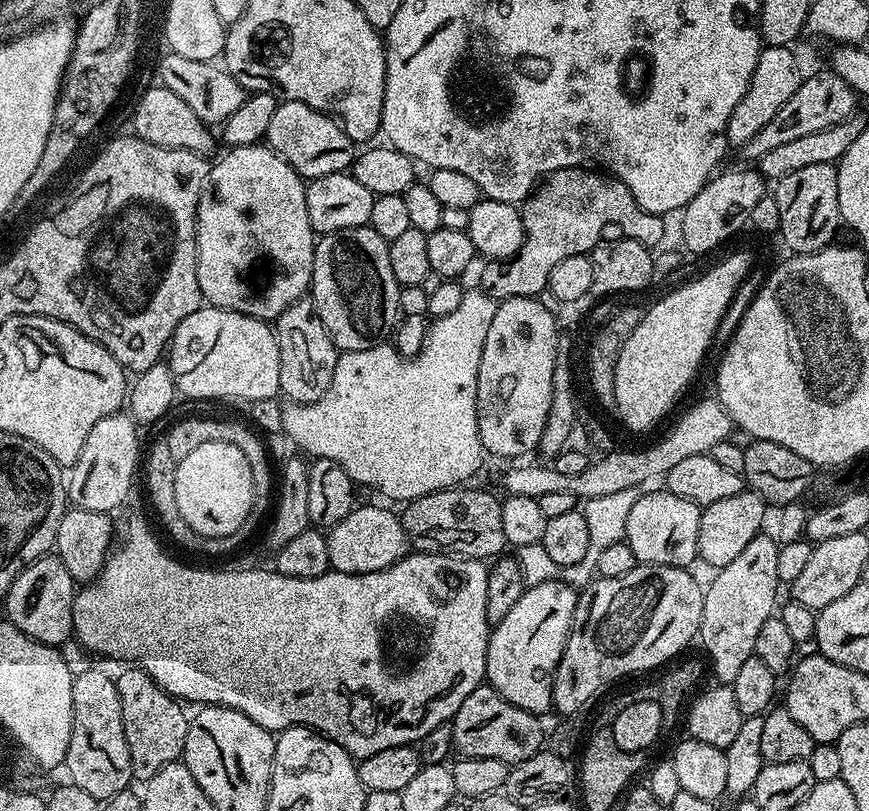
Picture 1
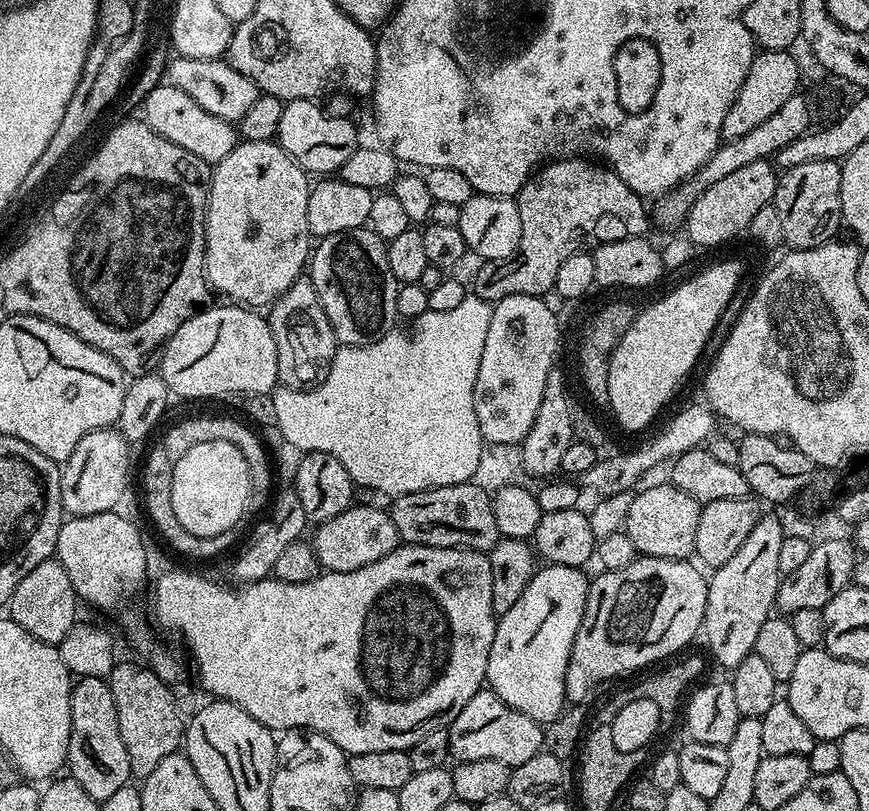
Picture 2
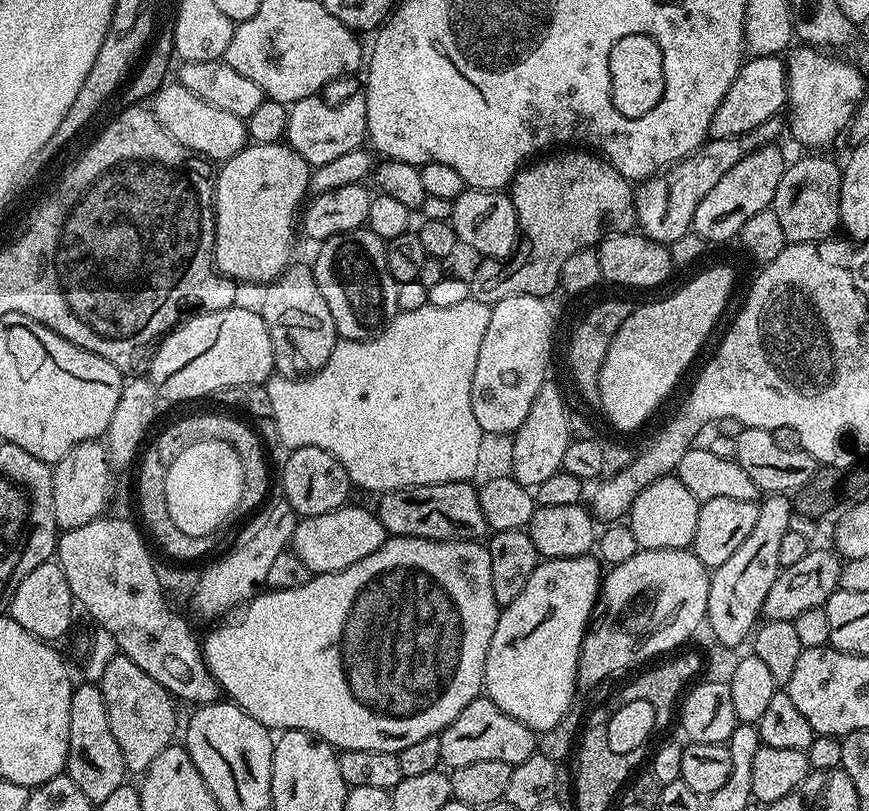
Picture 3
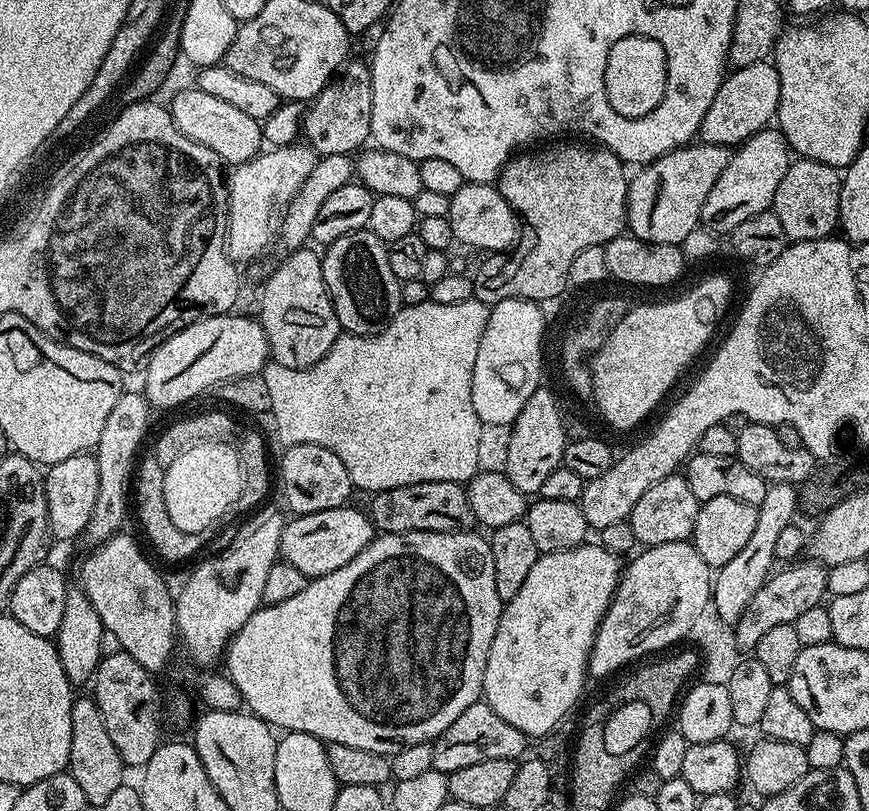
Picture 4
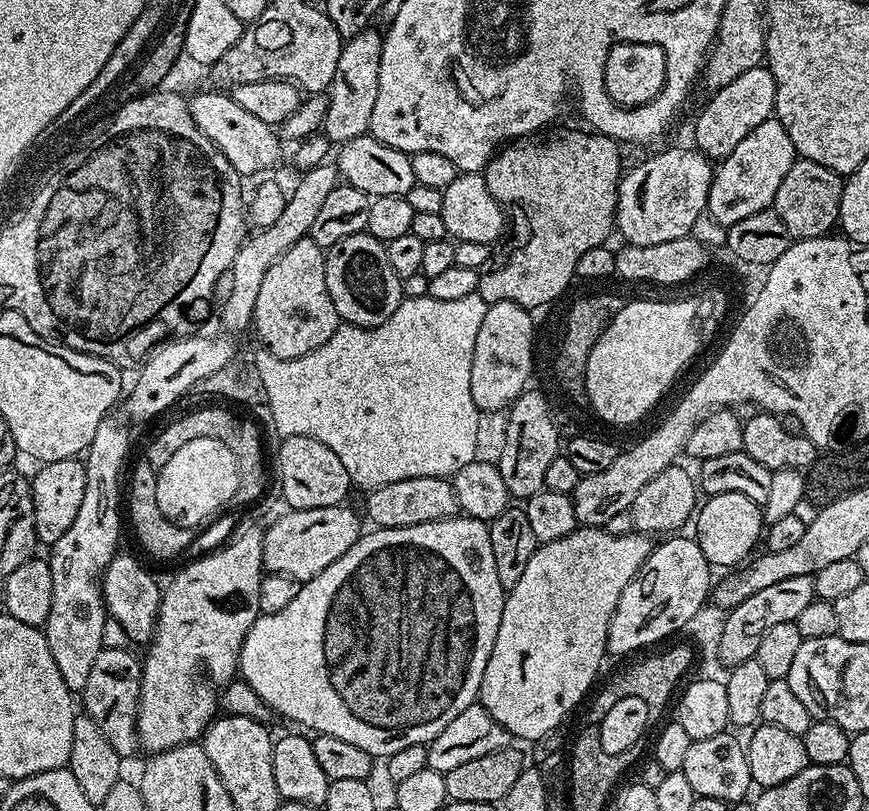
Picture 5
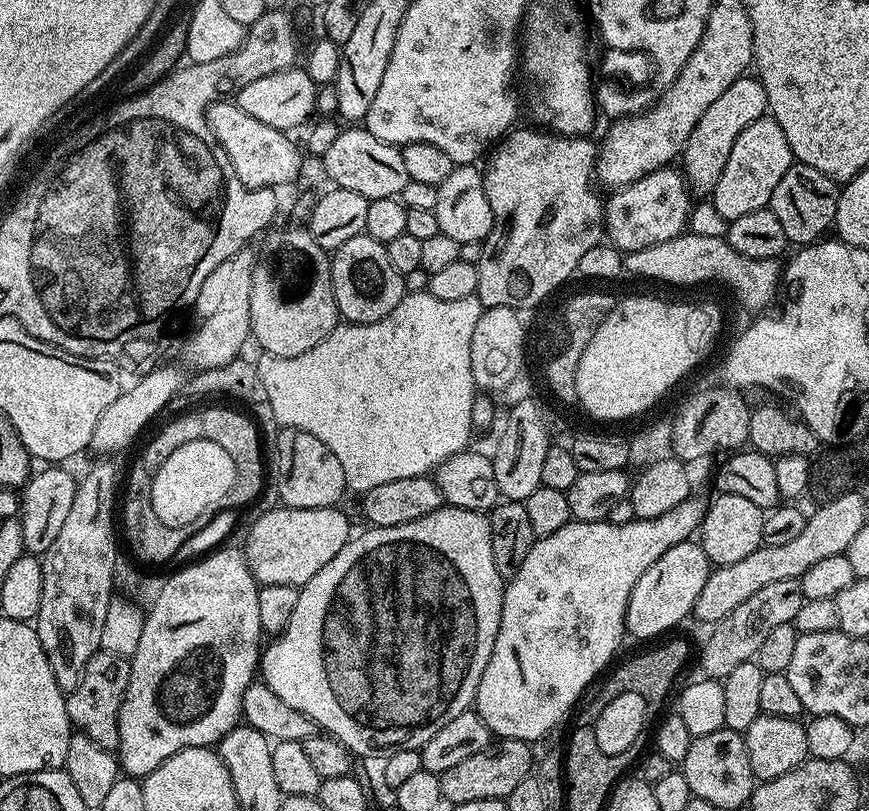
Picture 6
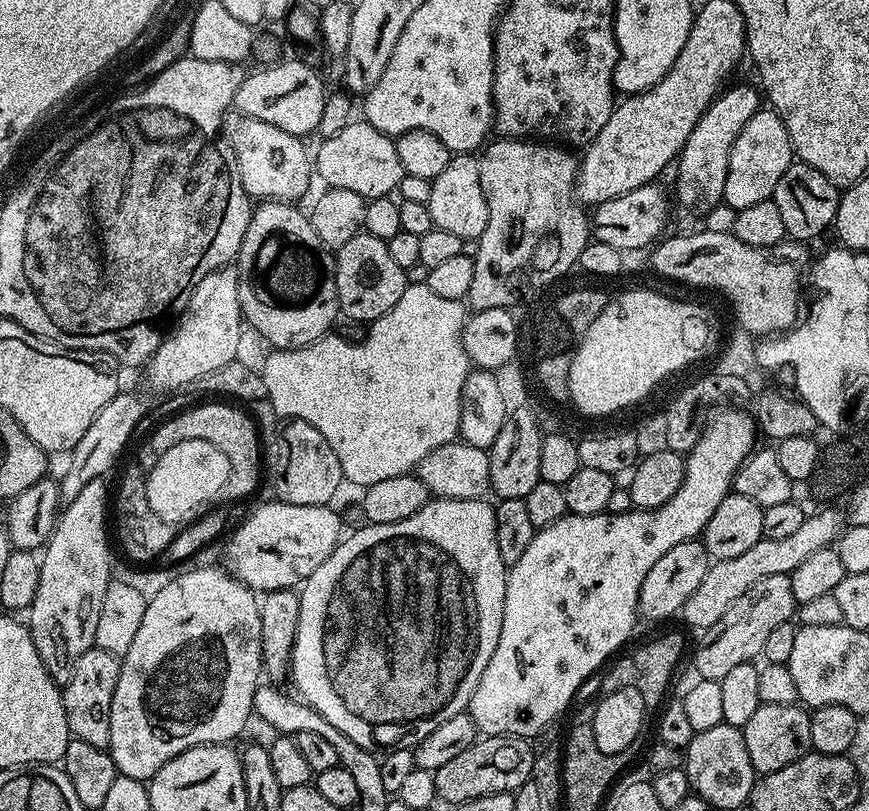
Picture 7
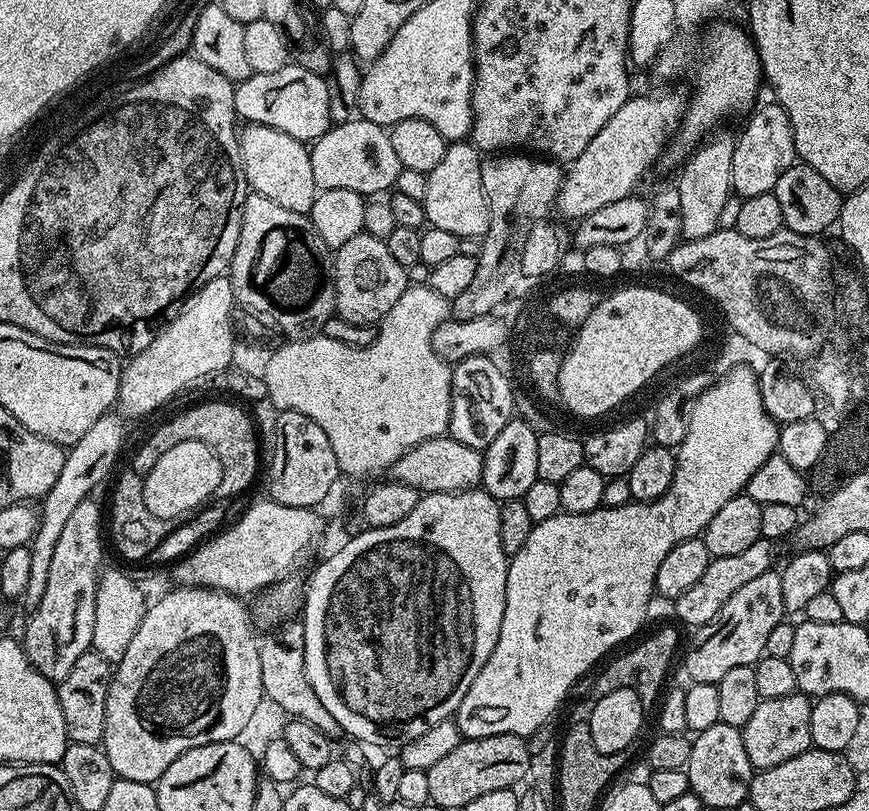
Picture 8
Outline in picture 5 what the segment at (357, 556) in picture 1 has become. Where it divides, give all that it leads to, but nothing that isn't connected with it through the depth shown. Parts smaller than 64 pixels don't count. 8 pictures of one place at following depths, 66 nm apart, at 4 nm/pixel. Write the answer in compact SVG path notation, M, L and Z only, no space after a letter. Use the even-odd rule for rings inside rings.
M335 504L318 510L298 508L285 513L264 528L264 567L268 572L281 572L301 582L322 574L330 562L338 562L338 558L342 558L342 554L346 554L362 535L360 520L348 506Z

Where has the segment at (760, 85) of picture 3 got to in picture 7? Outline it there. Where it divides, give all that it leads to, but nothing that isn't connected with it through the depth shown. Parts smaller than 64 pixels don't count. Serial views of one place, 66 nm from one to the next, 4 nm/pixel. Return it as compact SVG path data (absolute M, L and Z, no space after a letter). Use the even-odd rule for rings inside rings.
M736 84L733 88L727 88L713 100L694 130L690 130L690 138L686 138L686 146L675 165L676 196L692 212L708 212L711 208L721 207L734 138L742 134L742 126L746 126L746 122L750 122L750 118L754 118L754 114L762 108L762 96L755 87L752 89L748 84Z

